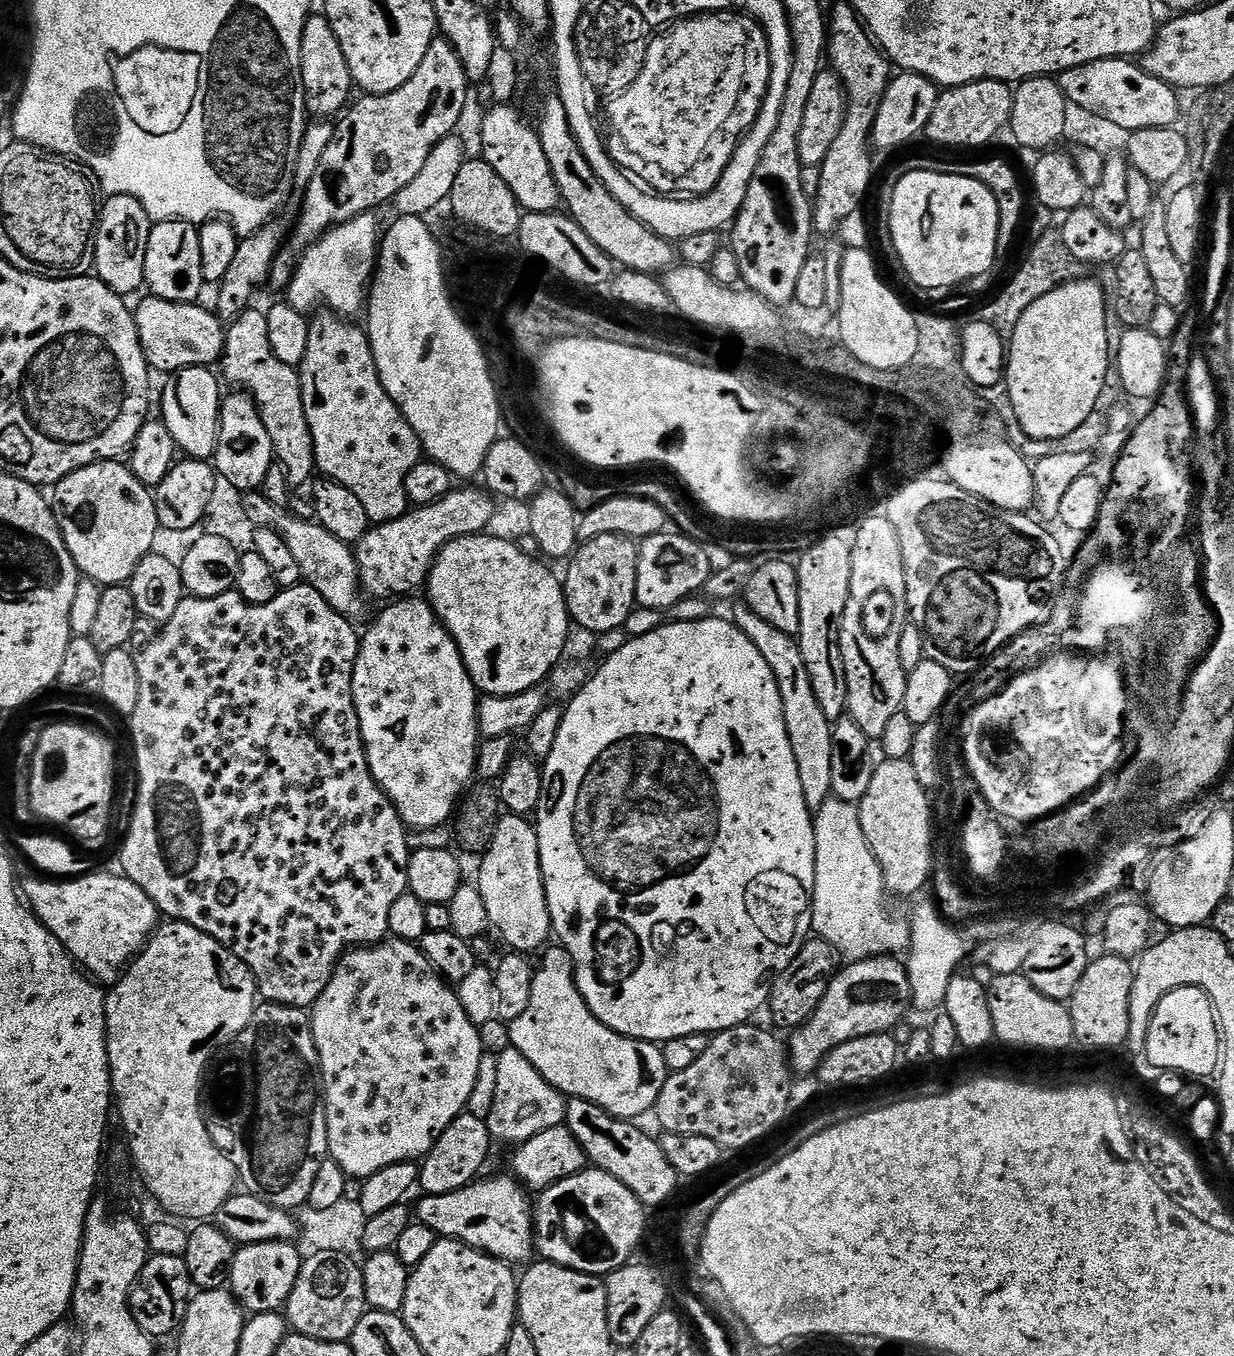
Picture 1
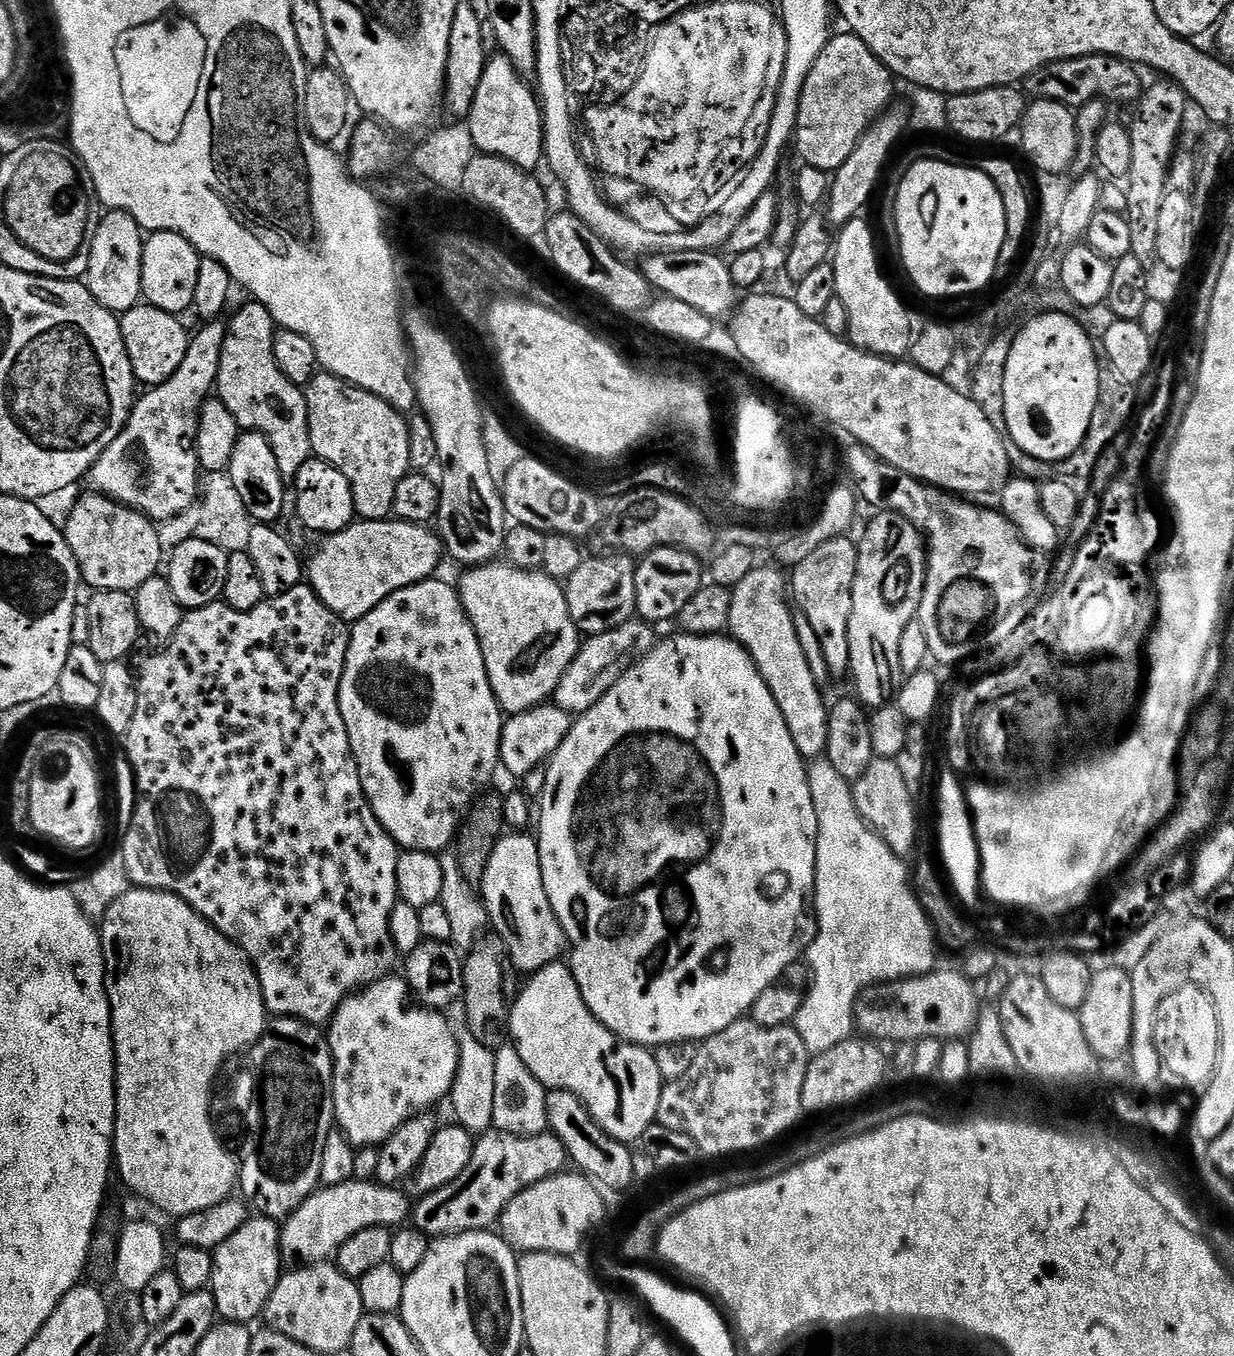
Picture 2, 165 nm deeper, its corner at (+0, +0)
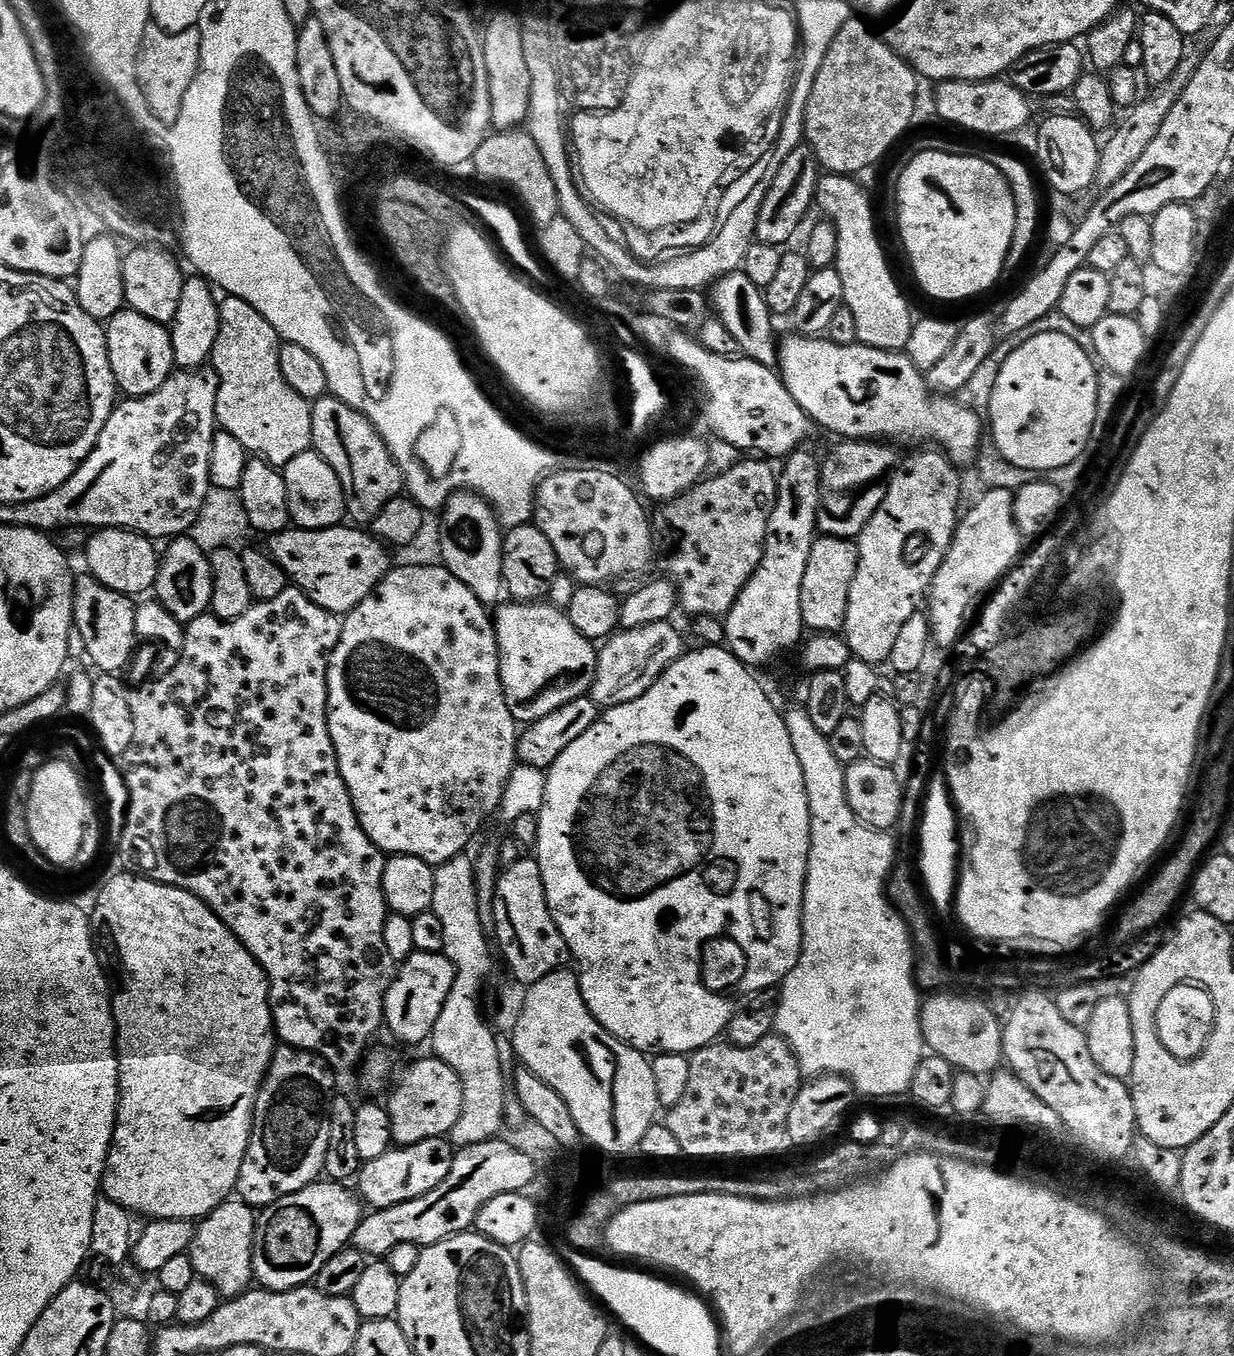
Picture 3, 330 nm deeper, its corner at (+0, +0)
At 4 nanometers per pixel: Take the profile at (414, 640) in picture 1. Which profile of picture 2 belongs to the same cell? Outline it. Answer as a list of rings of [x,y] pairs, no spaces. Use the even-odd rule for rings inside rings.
[[[441,578],[423,580],[414,586],[406,586],[406,590],[398,590],[383,600],[370,614],[351,625],[348,638],[346,666],[342,670],[340,683],[340,709],[342,722],[346,722],[346,734],[350,738],[352,753],[362,778],[364,799],[374,810],[380,825],[385,828],[401,849],[410,852],[430,852],[440,854],[455,841],[457,832],[464,822],[468,809],[476,803],[484,788],[500,768],[500,743],[506,719],[500,711],[498,698],[494,698],[494,690],[490,690],[490,678],[486,674],[486,662],[482,658],[480,639],[469,622],[466,610],[460,601],[460,593]]]

